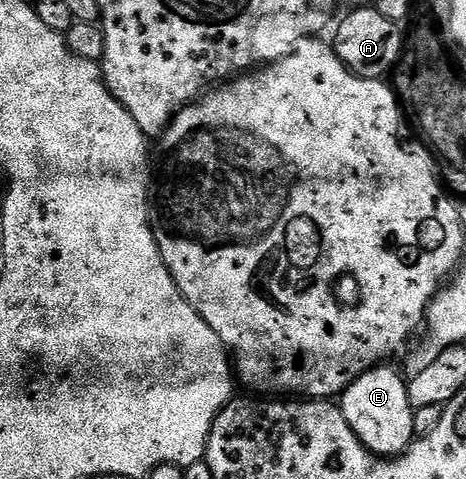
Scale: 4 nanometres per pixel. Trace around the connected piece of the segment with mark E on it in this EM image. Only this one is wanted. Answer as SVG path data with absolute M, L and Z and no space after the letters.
M379 365L352 381L340 396L342 415L356 433L356 437L379 457L401 455L416 436L414 433L415 408L410 406L407 380L401 379L390 365Z

